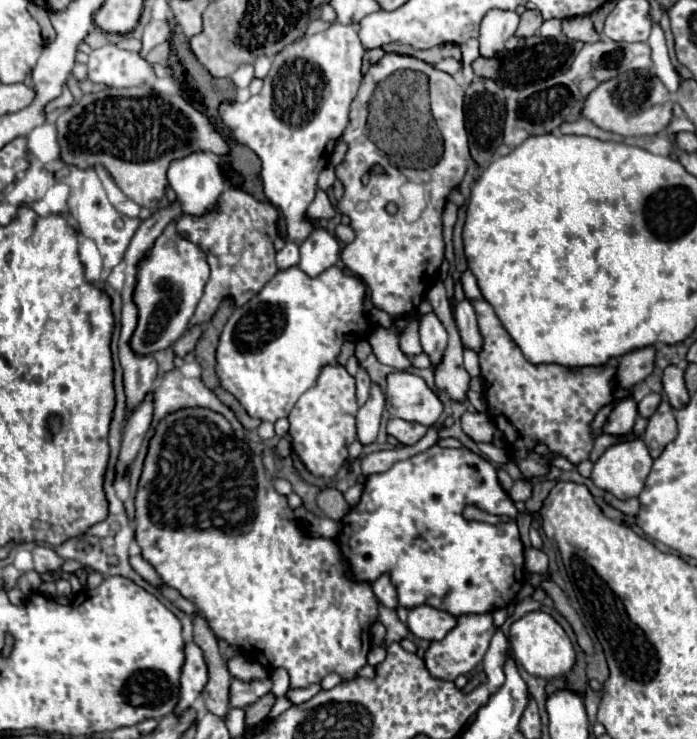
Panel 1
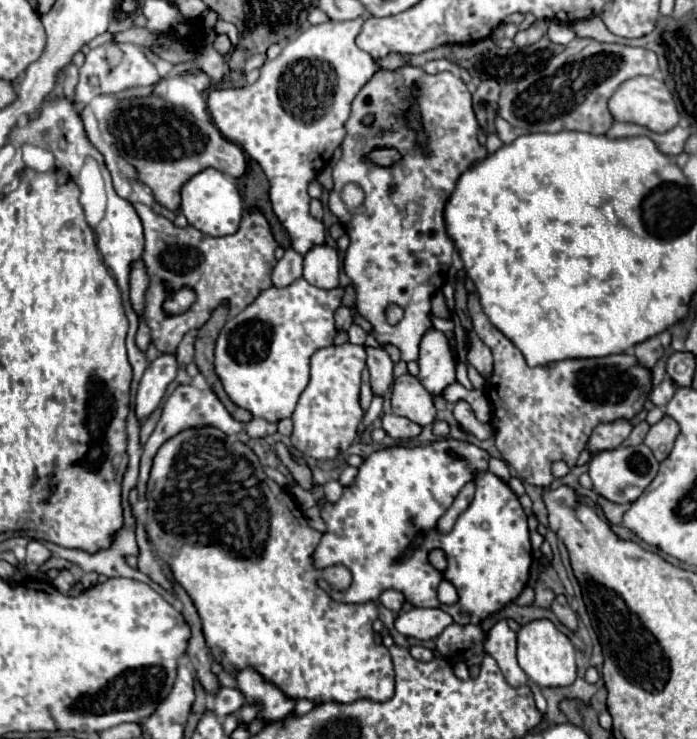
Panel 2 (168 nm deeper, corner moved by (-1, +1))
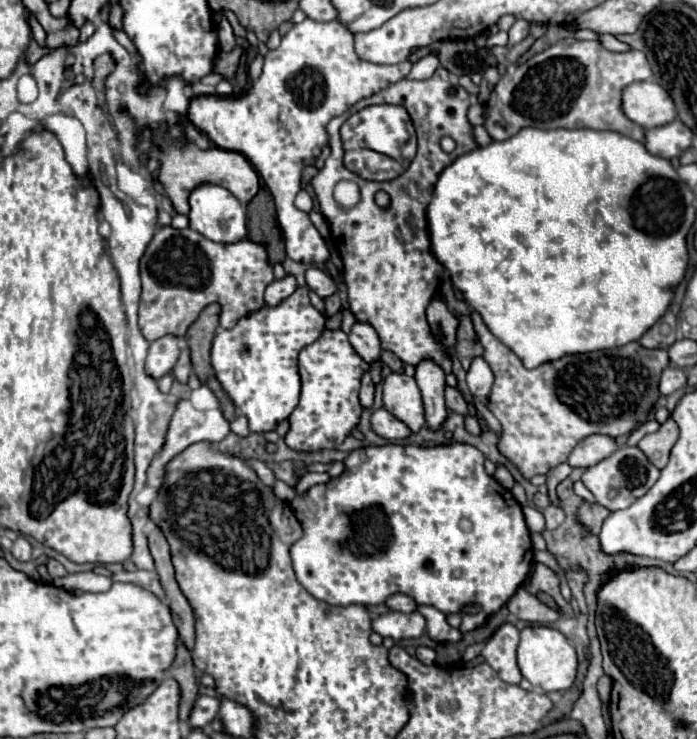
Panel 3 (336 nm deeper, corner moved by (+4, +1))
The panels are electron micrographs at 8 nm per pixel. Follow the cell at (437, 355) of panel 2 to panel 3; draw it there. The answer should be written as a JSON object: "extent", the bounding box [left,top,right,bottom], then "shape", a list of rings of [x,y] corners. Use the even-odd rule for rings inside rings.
{"extent":[416,359,446,429],"shape":[[[422,359],[416,365],[416,383],[422,393],[424,409],[426,409],[426,425],[430,429],[438,429],[442,421],[446,419],[446,403],[444,403],[444,391],[446,391],[446,373],[442,367],[432,359]]]}

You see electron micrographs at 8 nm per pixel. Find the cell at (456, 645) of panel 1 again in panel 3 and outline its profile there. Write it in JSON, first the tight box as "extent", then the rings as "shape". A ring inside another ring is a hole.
{"extent":[418,605,462,643],"shape":[[[418,605],[418,611],[426,617],[426,633],[432,641],[442,643],[442,641],[450,641],[450,643],[458,643],[462,639],[462,633],[454,627],[450,627],[446,623],[444,613],[440,613],[438,609],[430,607],[430,605]]]}

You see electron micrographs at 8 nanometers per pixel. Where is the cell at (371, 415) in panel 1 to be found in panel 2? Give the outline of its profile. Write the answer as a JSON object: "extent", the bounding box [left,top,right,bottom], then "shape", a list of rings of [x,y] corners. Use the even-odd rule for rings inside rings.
{"extent":[365,347,393,395],"shape":[[[365,347],[367,351],[367,369],[371,373],[373,393],[385,395],[389,385],[393,383],[393,361],[383,347]]]}

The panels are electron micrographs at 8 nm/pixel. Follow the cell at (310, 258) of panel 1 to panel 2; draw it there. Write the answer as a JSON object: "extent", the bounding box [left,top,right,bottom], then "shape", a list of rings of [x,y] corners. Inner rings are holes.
{"extent":[303,245,339,289],"shape":[[[329,245],[313,247],[303,257],[303,277],[321,289],[335,289],[339,285],[339,259],[337,251]]]}

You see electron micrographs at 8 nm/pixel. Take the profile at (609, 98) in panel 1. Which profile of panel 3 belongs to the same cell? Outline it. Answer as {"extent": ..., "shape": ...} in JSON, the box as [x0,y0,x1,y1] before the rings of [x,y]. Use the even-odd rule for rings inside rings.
{"extent":[622,81,676,129],"shape":[[[654,81],[630,83],[622,91],[622,111],[644,129],[662,127],[676,117],[670,95]]]}

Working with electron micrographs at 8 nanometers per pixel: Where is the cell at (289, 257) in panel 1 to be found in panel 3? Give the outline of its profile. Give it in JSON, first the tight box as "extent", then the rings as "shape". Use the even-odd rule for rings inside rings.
{"extent":[264,275,296,305],"shape":[[[284,275],[282,279],[278,281],[272,281],[268,287],[266,287],[266,295],[264,295],[264,301],[266,305],[274,305],[274,303],[280,303],[282,299],[286,299],[288,295],[292,295],[296,289],[296,277],[294,275]]]}

